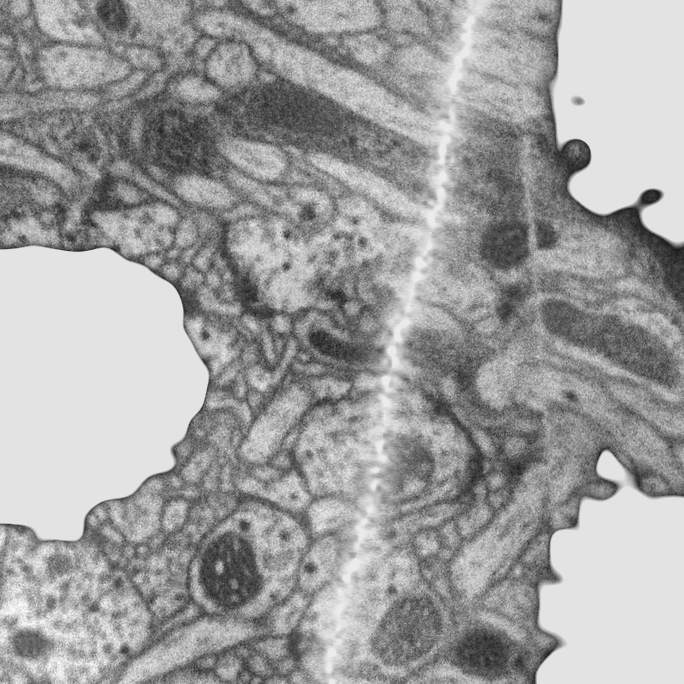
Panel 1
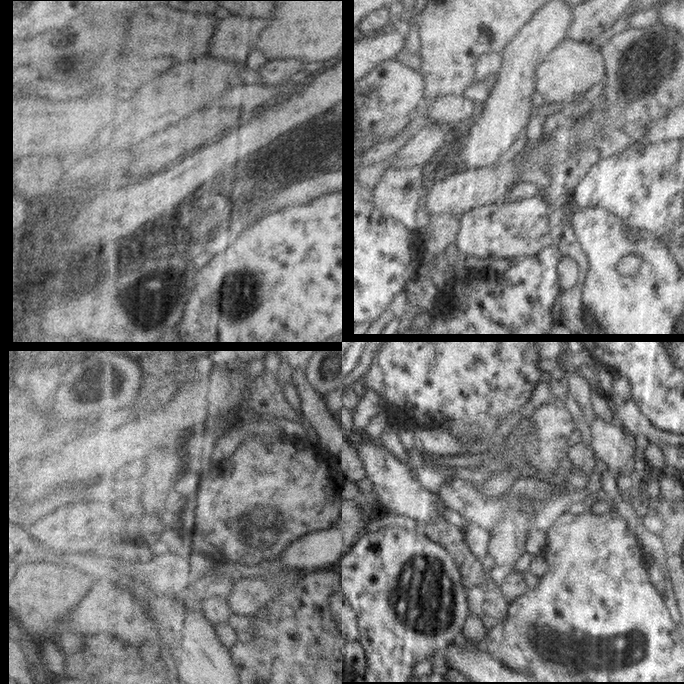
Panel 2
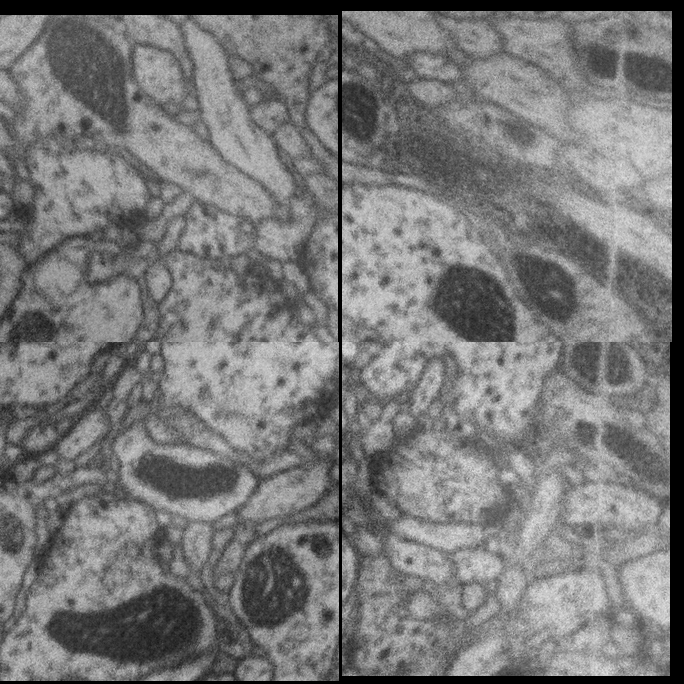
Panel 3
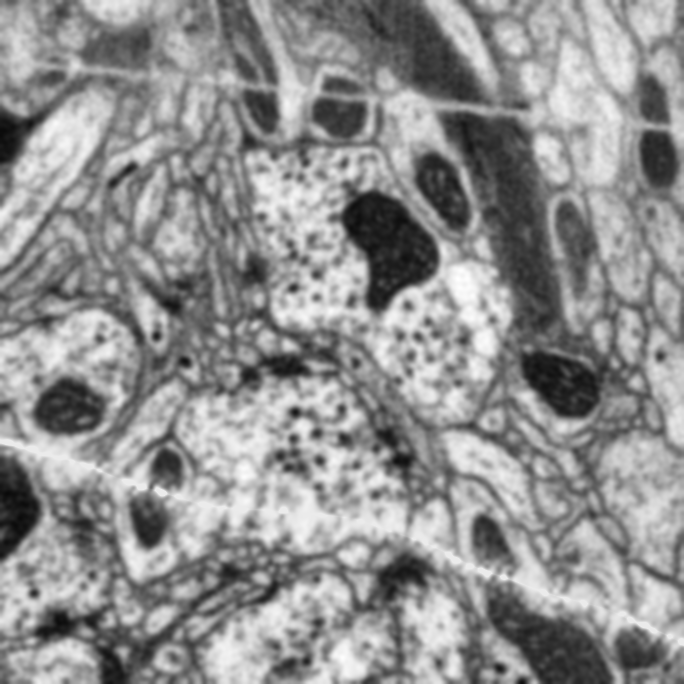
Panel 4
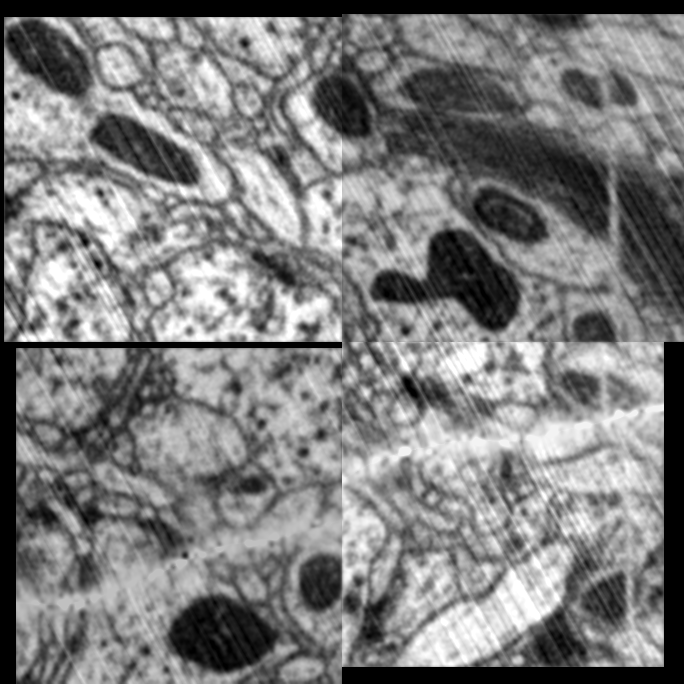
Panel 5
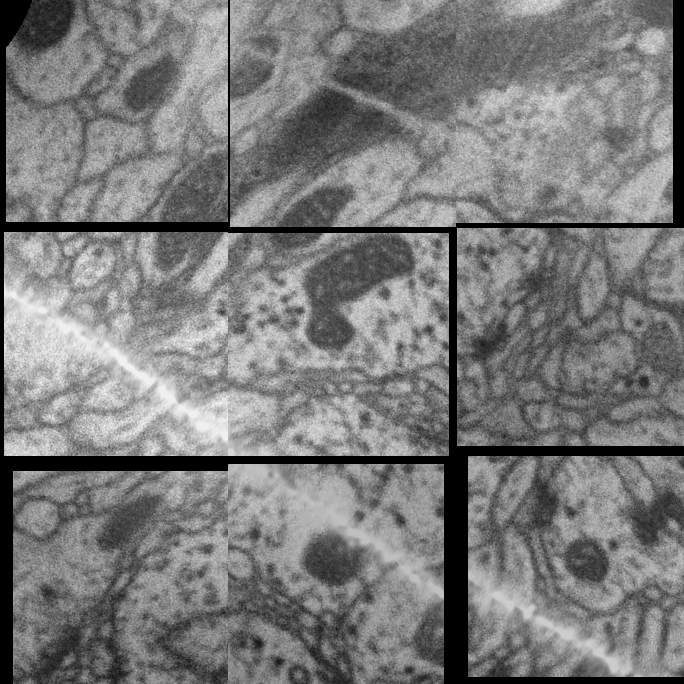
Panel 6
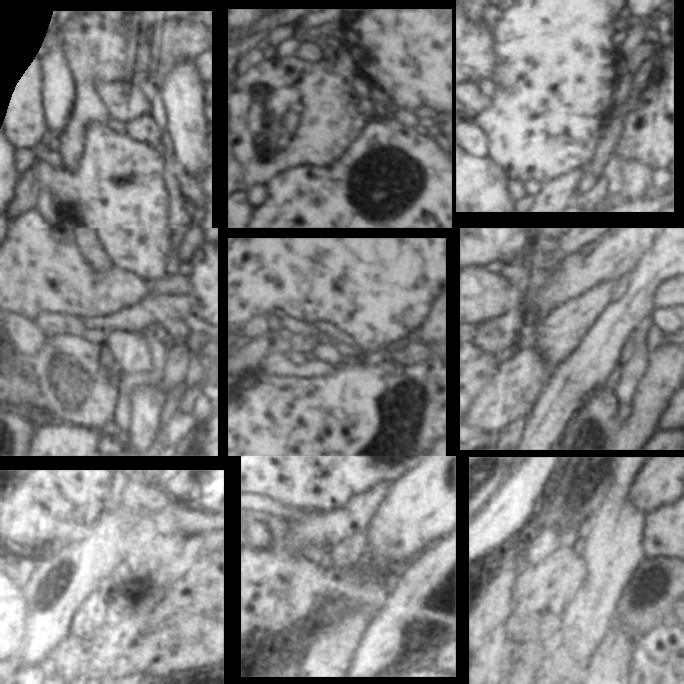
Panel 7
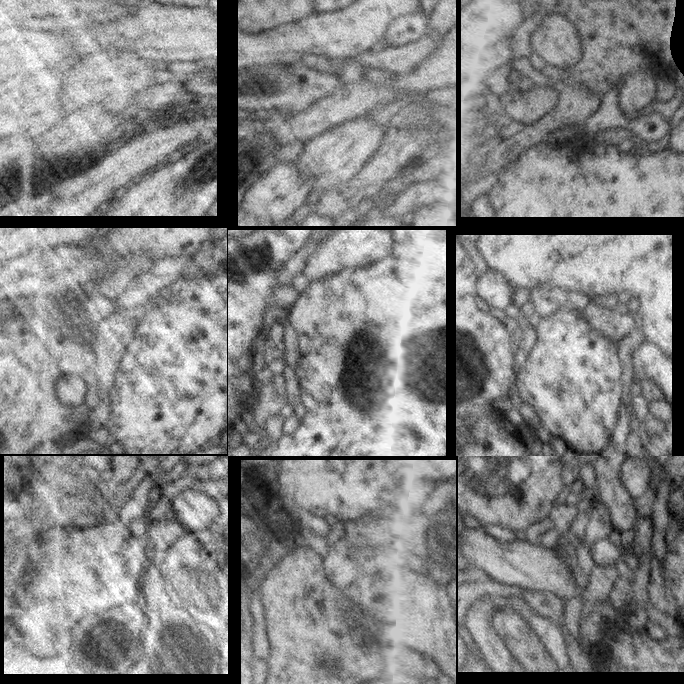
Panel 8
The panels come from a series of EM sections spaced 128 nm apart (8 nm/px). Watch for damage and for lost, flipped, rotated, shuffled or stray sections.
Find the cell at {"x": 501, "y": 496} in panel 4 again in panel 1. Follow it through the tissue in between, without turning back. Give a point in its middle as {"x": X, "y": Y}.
{"x": 60, "y": 16}

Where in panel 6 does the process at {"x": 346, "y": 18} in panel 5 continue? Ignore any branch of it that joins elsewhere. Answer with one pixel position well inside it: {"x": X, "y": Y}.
{"x": 98, "y": 260}

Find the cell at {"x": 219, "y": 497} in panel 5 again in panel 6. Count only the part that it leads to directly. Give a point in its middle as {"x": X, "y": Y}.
{"x": 485, "y": 562}

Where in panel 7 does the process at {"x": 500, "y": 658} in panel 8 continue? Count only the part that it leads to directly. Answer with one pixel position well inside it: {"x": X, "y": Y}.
{"x": 122, "y": 100}

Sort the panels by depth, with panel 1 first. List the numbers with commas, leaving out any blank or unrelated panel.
1, 2, 3, 4, 5, 6, 7, 8

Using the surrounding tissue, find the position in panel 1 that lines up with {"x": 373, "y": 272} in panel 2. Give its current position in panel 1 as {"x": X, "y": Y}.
{"x": 265, "y": 258}

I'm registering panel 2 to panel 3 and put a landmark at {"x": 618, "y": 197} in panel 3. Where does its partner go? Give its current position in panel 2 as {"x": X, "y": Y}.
{"x": 107, "y": 186}

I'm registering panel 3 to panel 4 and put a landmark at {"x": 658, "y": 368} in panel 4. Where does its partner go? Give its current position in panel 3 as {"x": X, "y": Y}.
{"x": 382, "y": 28}

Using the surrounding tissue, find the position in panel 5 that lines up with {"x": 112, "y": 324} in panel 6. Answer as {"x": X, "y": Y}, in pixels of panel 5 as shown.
{"x": 308, "y": 76}

